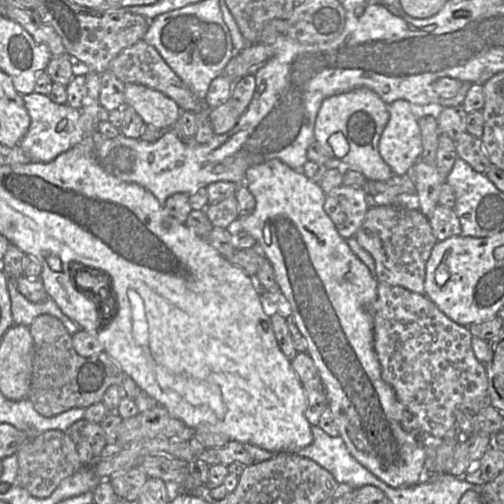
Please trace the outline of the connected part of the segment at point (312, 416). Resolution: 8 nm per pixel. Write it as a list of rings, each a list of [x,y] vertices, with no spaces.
[[[298,352],[291,365],[305,392],[305,417],[311,425],[316,426],[327,407],[326,391],[318,369],[307,352]]]

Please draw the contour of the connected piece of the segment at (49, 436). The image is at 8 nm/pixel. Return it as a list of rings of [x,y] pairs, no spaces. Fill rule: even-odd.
[[[49,430],[30,438],[17,454],[18,471],[15,484],[37,498],[49,497],[63,479],[83,467],[75,443],[60,430]]]

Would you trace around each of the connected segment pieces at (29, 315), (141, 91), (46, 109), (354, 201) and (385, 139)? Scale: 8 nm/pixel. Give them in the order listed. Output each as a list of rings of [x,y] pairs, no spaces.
[[[8,279],[7,287],[11,298],[11,311],[14,325],[30,326],[40,315],[49,314],[58,318],[71,335],[82,330],[81,327],[66,316],[56,302],[47,297],[41,303],[29,301],[16,287],[16,280]]]
[[[125,84],[125,105],[131,106],[143,119],[161,130],[172,128],[182,113],[179,105],[162,92],[140,84]]]
[[[35,92],[23,95],[23,100],[31,122],[19,145],[32,159],[32,162],[51,162],[82,140],[81,114],[78,109],[71,108],[67,103],[57,104],[48,95]]]
[[[344,186],[332,189],[326,194],[324,211],[333,221],[343,239],[354,237],[363,224],[369,209],[365,188]]]
[[[399,99],[388,105],[389,120],[378,144],[379,154],[395,175],[407,174],[411,167],[420,160],[423,146],[418,119],[411,111],[411,104]]]

